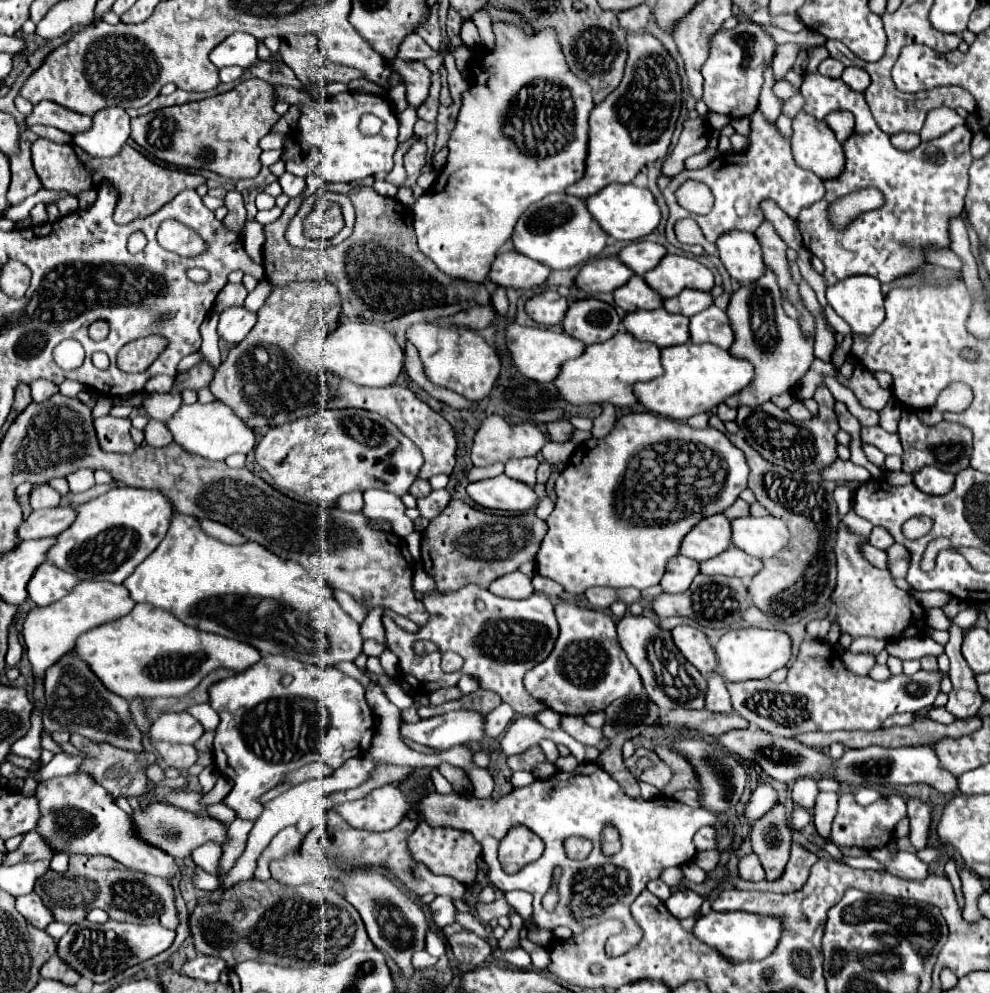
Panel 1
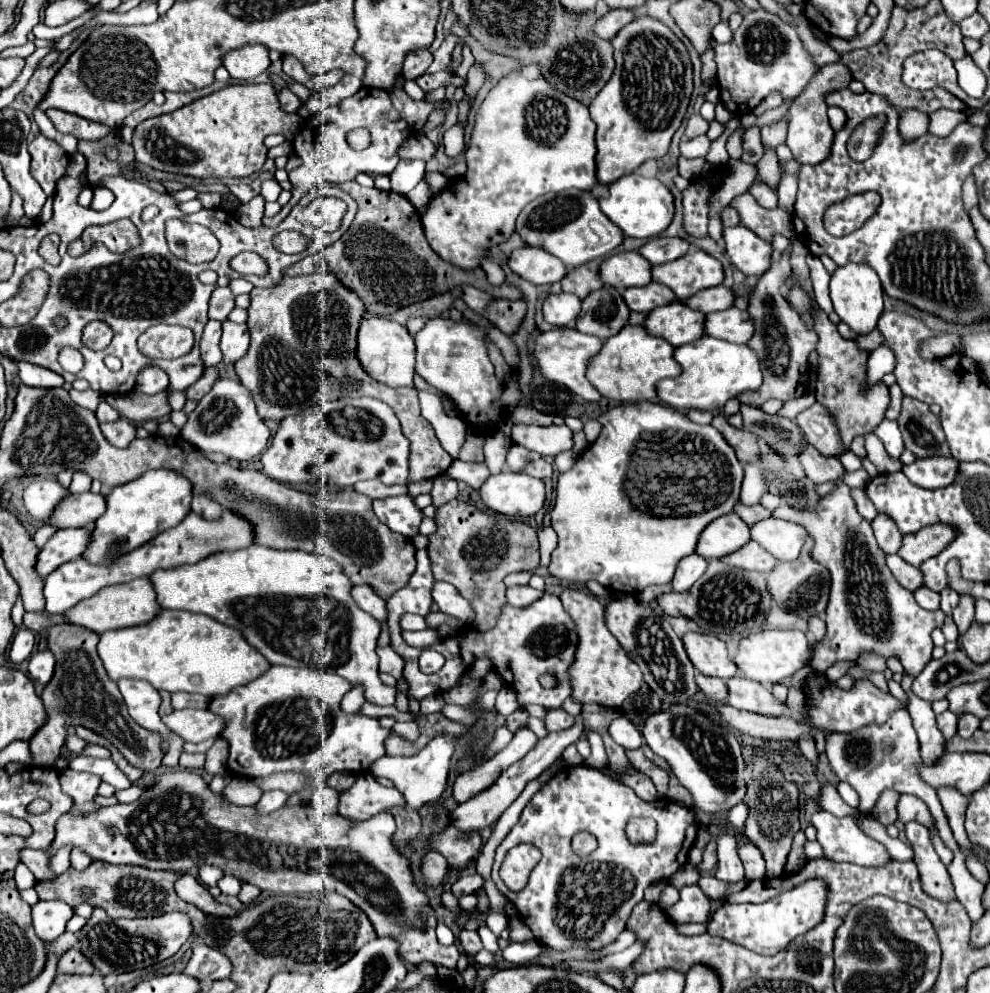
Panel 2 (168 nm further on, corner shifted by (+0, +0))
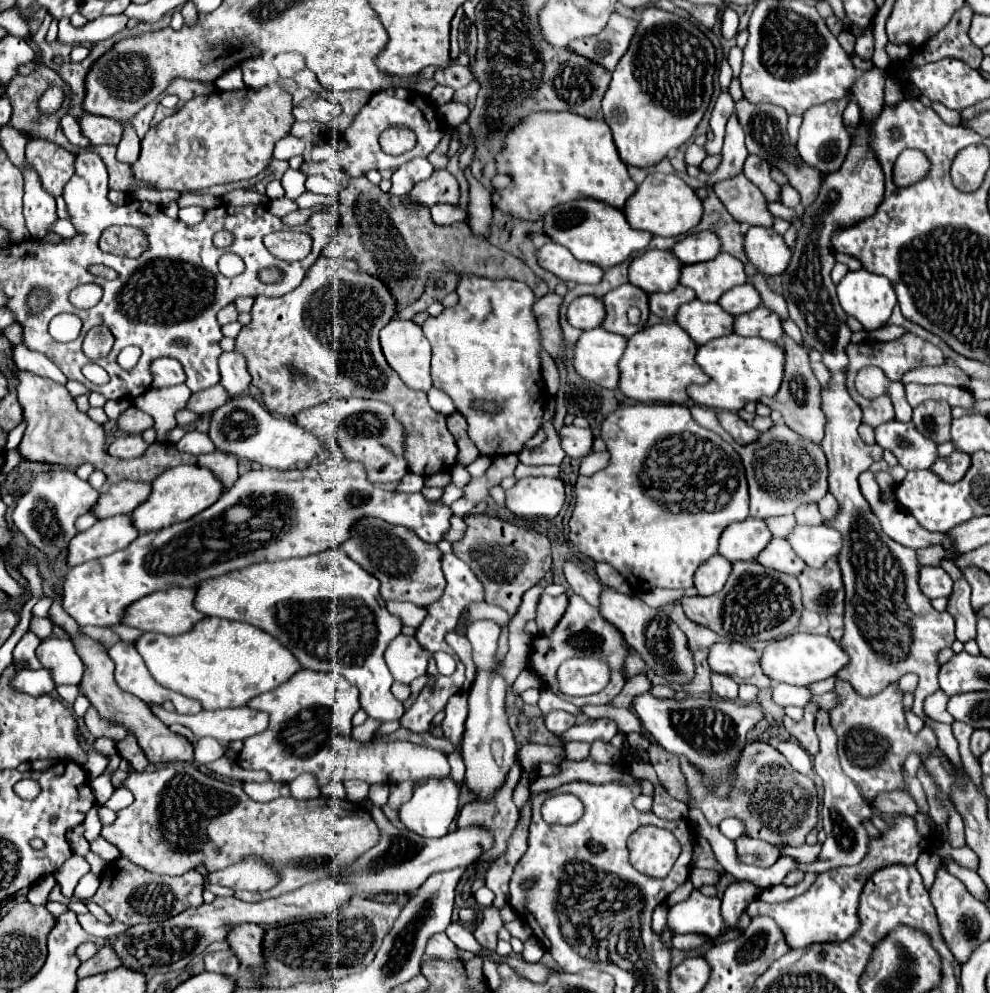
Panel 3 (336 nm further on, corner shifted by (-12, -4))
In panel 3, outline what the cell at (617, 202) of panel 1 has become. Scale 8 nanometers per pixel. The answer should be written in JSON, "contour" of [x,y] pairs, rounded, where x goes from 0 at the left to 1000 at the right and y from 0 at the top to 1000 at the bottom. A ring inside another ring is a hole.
{"contour":[[[662,172],[654,176],[652,182],[643,188],[641,196],[637,196],[629,212],[639,231],[656,233],[668,239],[684,239],[696,235],[700,229],[706,227],[710,219],[710,204],[688,178]]]}

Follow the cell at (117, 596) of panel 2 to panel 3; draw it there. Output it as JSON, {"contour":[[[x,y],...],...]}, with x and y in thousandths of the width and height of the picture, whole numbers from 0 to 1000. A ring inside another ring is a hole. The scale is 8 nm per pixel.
{"contour":[[[172,591],[168,594],[158,595],[151,599],[151,603],[142,603],[142,607],[136,607],[130,611],[130,619],[126,621],[126,629],[138,631],[142,635],[153,637],[165,637],[165,639],[185,639],[197,631],[207,619],[195,611],[197,603],[196,592]]]}

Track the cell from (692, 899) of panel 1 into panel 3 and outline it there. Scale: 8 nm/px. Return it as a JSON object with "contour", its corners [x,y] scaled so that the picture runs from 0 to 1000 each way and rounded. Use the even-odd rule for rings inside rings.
{"contour":[[[700,897],[696,905],[676,915],[674,934],[680,940],[704,940],[722,946],[730,936],[728,907],[724,903],[712,903],[708,897]]]}

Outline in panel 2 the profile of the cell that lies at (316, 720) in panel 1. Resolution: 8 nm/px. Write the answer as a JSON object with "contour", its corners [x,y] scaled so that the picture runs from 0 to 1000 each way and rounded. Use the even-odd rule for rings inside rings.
{"contour":[[[274,670],[264,682],[256,684],[254,688],[213,704],[211,716],[225,722],[227,726],[223,742],[231,748],[229,776],[235,782],[241,780],[249,784],[260,784],[282,776],[304,776],[314,780],[316,793],[328,791],[330,782],[338,776],[353,776],[353,778],[373,776],[373,770],[389,760],[387,746],[395,740],[395,736],[389,736],[381,728],[381,724],[375,724],[365,716],[346,718],[342,708],[353,694],[355,688],[351,684],[346,684],[344,680],[336,680],[332,676]]]}

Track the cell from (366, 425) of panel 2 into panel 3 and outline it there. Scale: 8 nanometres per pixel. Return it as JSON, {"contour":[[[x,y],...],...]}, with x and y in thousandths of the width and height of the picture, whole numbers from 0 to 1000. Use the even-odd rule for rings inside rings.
{"contour":[[[336,402],[302,414],[298,418],[298,426],[302,430],[308,430],[310,434],[316,434],[316,438],[324,438],[324,442],[328,444],[330,440],[334,440],[334,436],[338,436],[342,452],[336,458],[369,466],[375,486],[399,486],[405,484],[407,478],[413,474],[407,460],[409,436],[405,434],[405,426],[397,422],[397,412],[385,404]]]}

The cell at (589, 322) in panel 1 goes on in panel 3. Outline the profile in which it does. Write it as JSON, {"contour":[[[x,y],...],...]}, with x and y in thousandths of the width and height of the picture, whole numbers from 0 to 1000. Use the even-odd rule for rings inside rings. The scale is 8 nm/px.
{"contour":[[[629,285],[627,289],[615,293],[609,299],[609,305],[613,311],[613,319],[609,323],[609,329],[613,333],[625,335],[629,339],[641,337],[654,325],[654,319],[656,319],[656,307],[654,307],[656,303],[654,301],[656,301],[656,297],[637,285]],[[635,309],[643,309],[647,313],[647,321],[643,327],[637,327],[633,321]]]}

